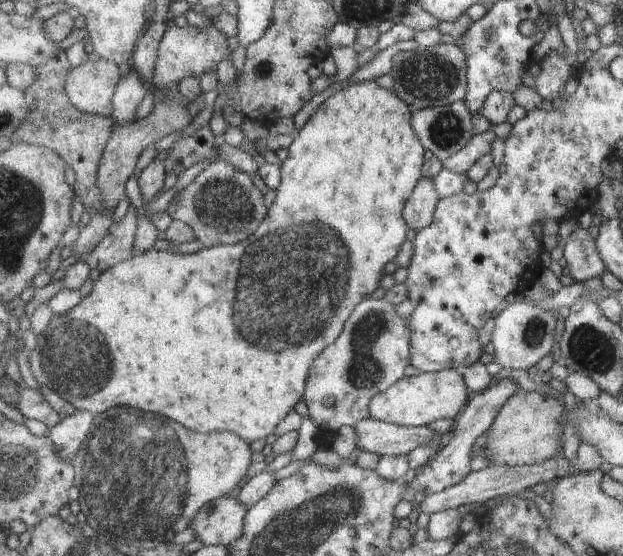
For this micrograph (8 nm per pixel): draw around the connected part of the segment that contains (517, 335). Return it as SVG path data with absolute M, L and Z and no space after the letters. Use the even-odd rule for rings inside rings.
M526 299L515 304L506 304L505 309L495 318L491 339L495 348L494 362L510 370L527 370L536 367L544 356L551 354L556 342L555 330L556 318L551 312L533 306Z

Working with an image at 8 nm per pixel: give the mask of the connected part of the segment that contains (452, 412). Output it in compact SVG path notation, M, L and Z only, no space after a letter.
M458 369L443 370L439 373L422 373L404 377L386 392L380 393L371 404L374 418L399 425L423 427L434 424L442 418L454 420L460 416L471 401L471 387Z

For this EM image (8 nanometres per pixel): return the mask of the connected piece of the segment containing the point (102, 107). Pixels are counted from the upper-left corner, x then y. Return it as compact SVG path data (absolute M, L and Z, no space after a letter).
M92 56L82 66L73 68L67 78L67 93L82 112L106 118L115 116L114 99L121 78L118 65L117 62Z

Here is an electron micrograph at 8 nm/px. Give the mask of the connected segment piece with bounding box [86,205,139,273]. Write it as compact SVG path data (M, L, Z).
M131 205L126 218L111 228L102 244L88 256L87 263L105 273L123 262L130 262L136 256L138 229L138 212L136 206Z

